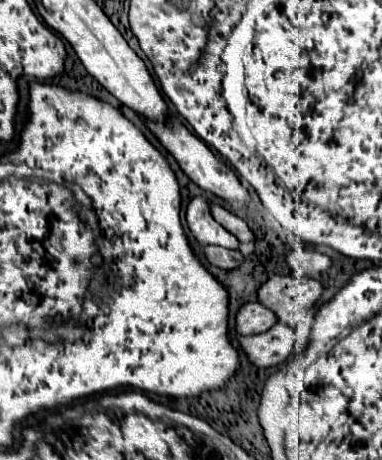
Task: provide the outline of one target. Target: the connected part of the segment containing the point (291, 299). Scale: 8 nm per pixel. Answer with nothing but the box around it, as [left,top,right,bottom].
[258,275,322,329]

